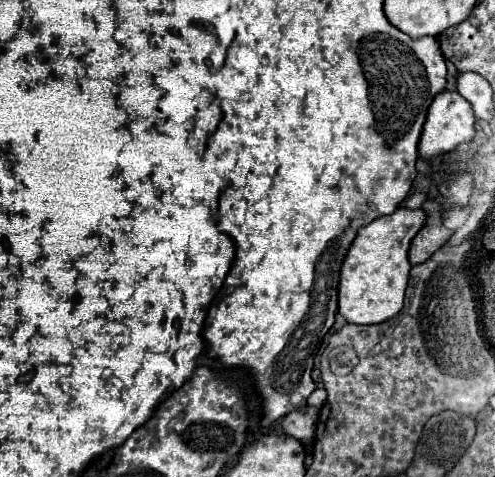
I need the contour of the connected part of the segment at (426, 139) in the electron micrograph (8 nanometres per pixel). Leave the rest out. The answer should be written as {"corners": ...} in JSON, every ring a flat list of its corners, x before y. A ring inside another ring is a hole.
{"corners":[[443,90,435,96,435,100,431,102,431,108,427,110,427,120,423,124,423,132,419,140,419,154,423,158,431,158,441,152,451,152,461,142,471,142,473,136,475,136,475,114,471,104,457,92]]}

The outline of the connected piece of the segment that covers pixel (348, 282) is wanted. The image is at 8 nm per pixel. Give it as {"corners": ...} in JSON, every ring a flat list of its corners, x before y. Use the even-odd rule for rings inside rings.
{"corners":[[397,208,393,214,375,218,375,222,359,230,347,250,339,278,339,314,349,324,381,324,403,308,411,270,407,250,413,236,423,228,425,218,421,208]]}

